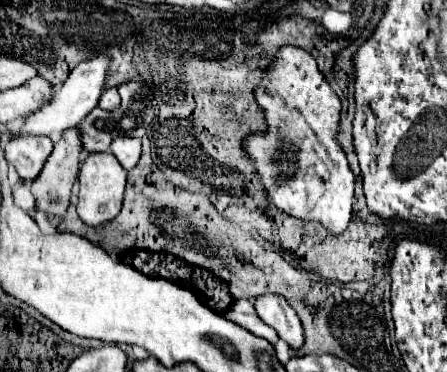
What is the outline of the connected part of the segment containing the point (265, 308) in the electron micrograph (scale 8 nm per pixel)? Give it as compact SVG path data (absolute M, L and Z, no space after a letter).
M265 293L255 297L255 311L259 317L271 325L283 341L287 341L291 347L301 347L303 345L303 329L297 313L291 309L285 297Z

